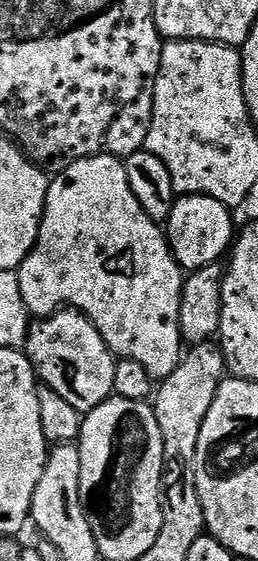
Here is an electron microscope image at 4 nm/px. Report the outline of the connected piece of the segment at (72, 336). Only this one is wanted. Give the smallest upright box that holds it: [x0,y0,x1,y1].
[26,307,117,415]

